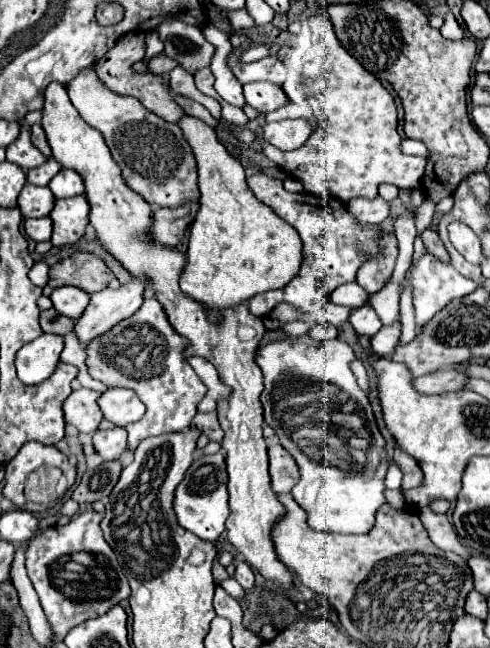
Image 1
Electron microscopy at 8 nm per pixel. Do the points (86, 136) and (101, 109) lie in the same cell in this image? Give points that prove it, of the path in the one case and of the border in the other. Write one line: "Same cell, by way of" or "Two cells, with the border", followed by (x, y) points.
Two cells, with the border (67, 90), (80, 117), (90, 127), (97, 129), (104, 136), (104, 141), (106, 141), (106, 145), (110, 148), (116, 163)

